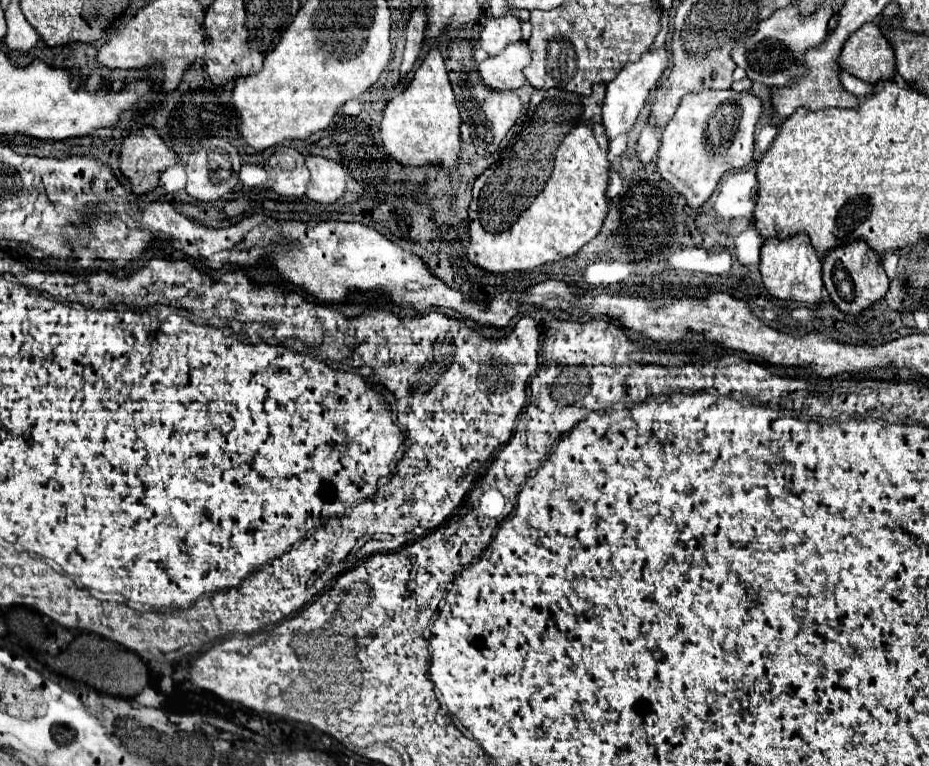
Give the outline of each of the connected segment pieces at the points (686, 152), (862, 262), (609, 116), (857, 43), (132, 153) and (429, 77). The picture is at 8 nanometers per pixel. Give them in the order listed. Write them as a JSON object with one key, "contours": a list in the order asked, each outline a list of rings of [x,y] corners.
{"contours":[[[[703,89],[687,93],[673,119],[663,129],[657,171],[691,207],[703,205],[723,173],[743,169],[753,159],[753,131],[761,113],[763,103],[751,91]]],[[[855,239],[843,247],[829,249],[823,255],[823,285],[829,291],[829,297],[845,313],[859,313],[877,299],[881,299],[889,289],[889,279],[883,265],[879,263],[877,251],[873,251],[867,241]]],[[[665,47],[655,49],[655,51],[647,51],[647,53],[641,55],[639,61],[627,63],[619,71],[619,75],[613,81],[607,83],[607,95],[605,95],[605,101],[603,101],[603,125],[607,129],[609,139],[615,139],[621,131],[625,131],[629,125],[633,125],[639,111],[645,107],[649,93],[657,87],[667,65],[669,65],[669,51]]],[[[875,23],[859,27],[841,47],[839,67],[865,83],[891,79],[895,75],[895,55]]],[[[155,127],[131,131],[121,147],[121,173],[129,177],[137,195],[147,193],[159,185],[161,173],[181,161]]],[[[431,47],[409,85],[385,105],[381,121],[383,145],[393,159],[407,165],[441,163],[445,167],[455,167],[461,149],[459,125],[461,115],[445,71],[445,61],[441,57],[441,51],[437,47]]]]}

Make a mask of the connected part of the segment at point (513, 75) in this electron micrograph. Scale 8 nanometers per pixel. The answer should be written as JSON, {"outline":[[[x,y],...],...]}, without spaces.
{"outline":[[[529,41],[509,43],[499,55],[487,57],[479,63],[479,75],[483,83],[495,89],[517,89],[525,85],[523,69],[529,65],[531,49]]]}

